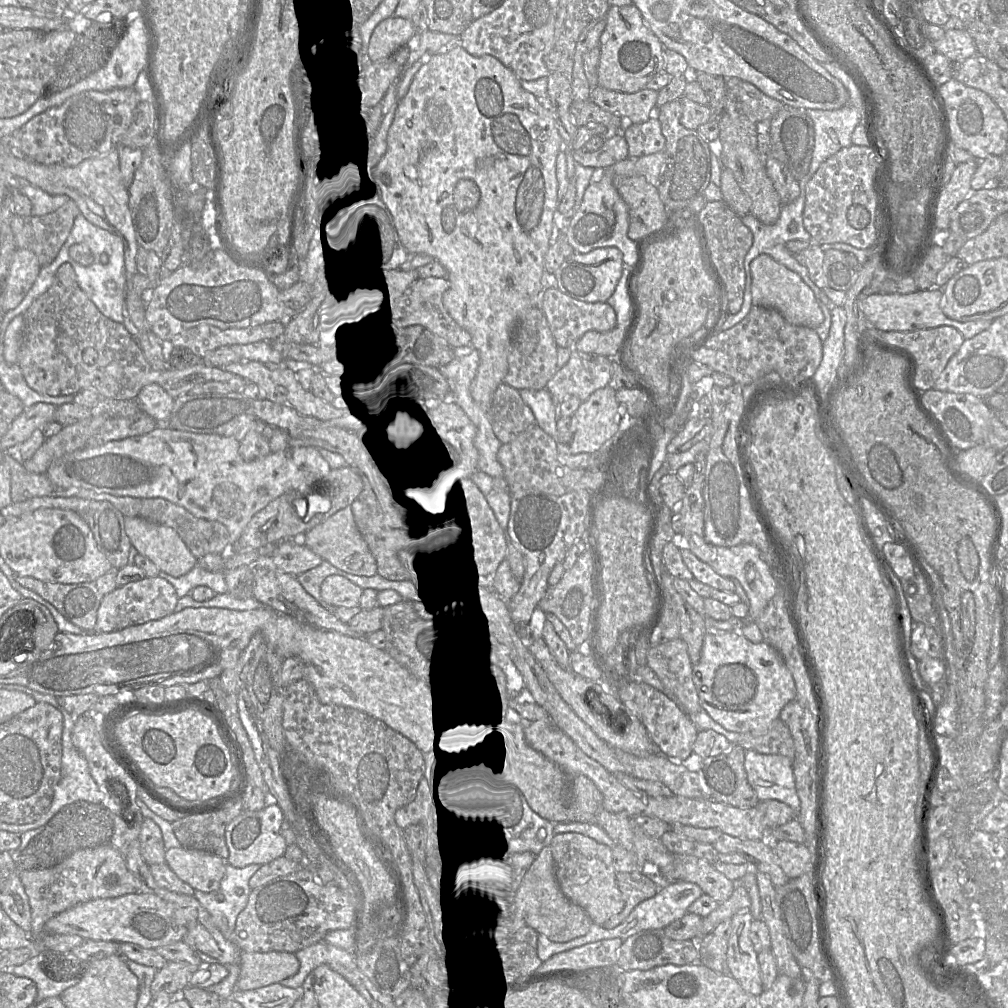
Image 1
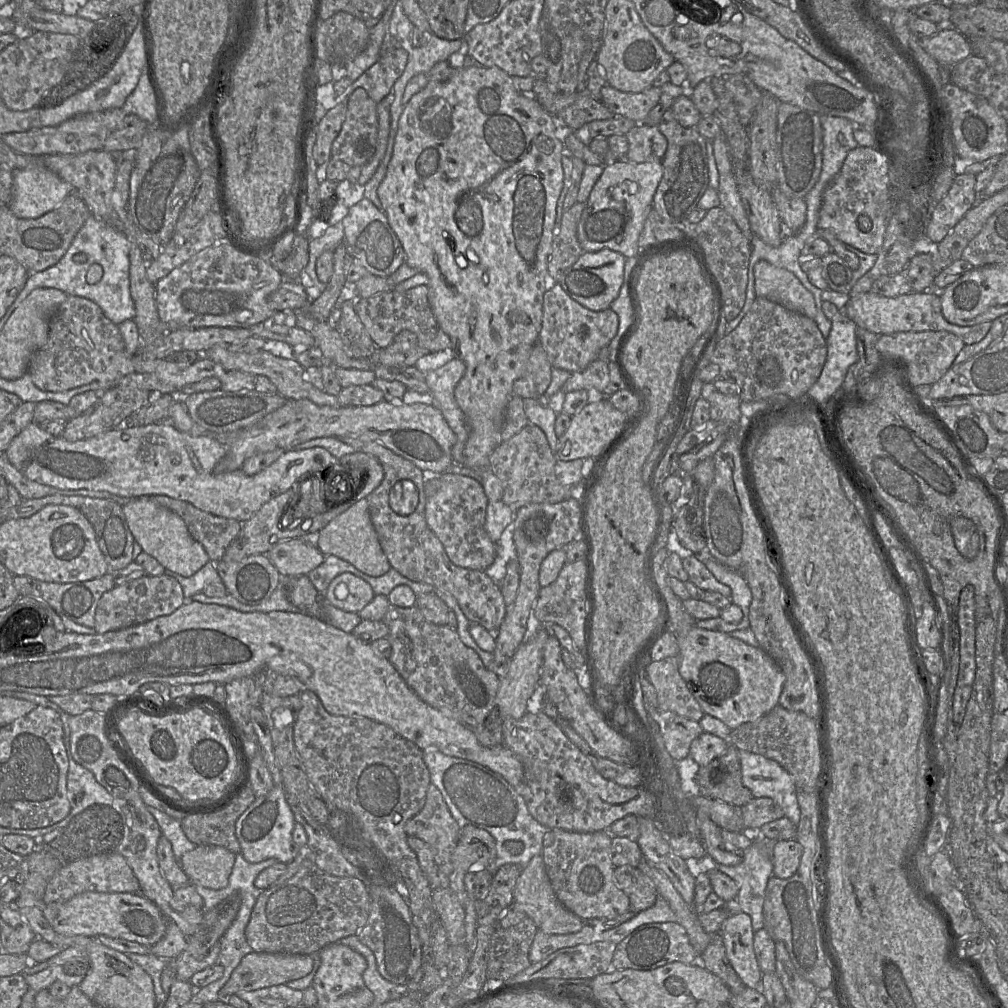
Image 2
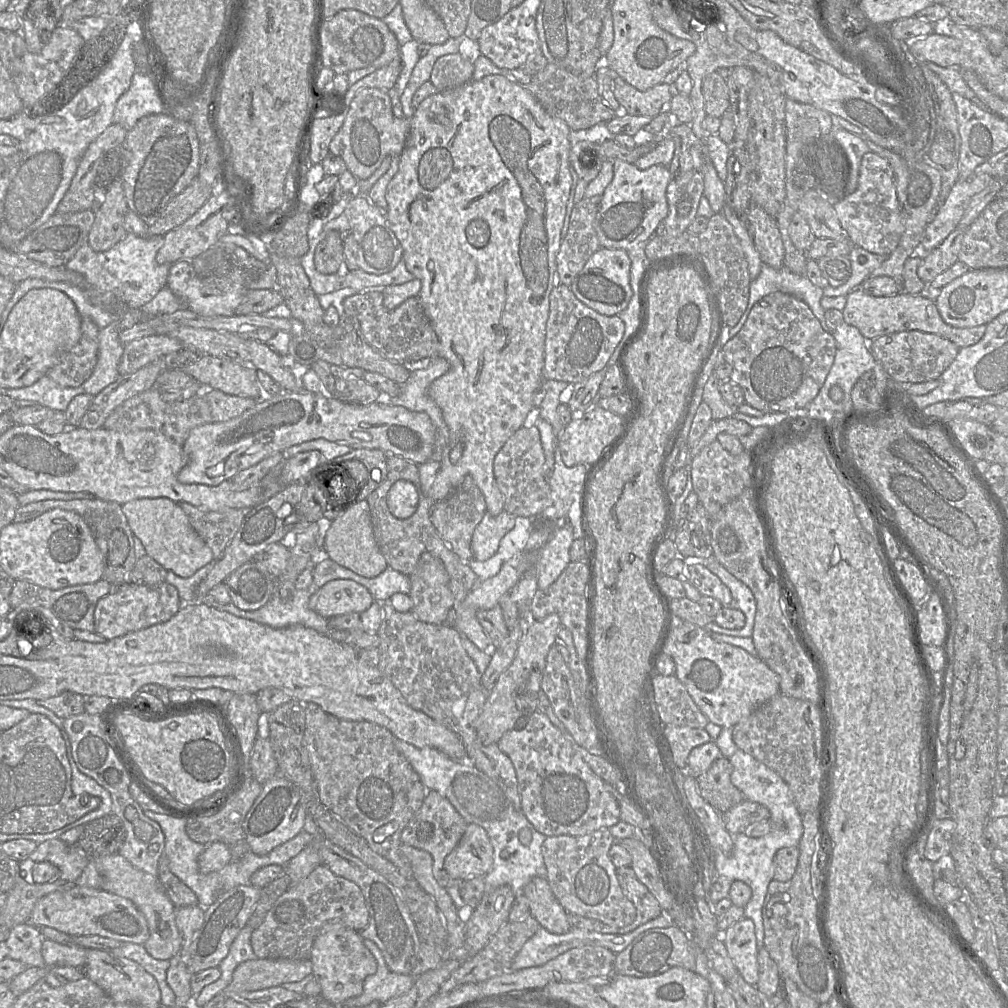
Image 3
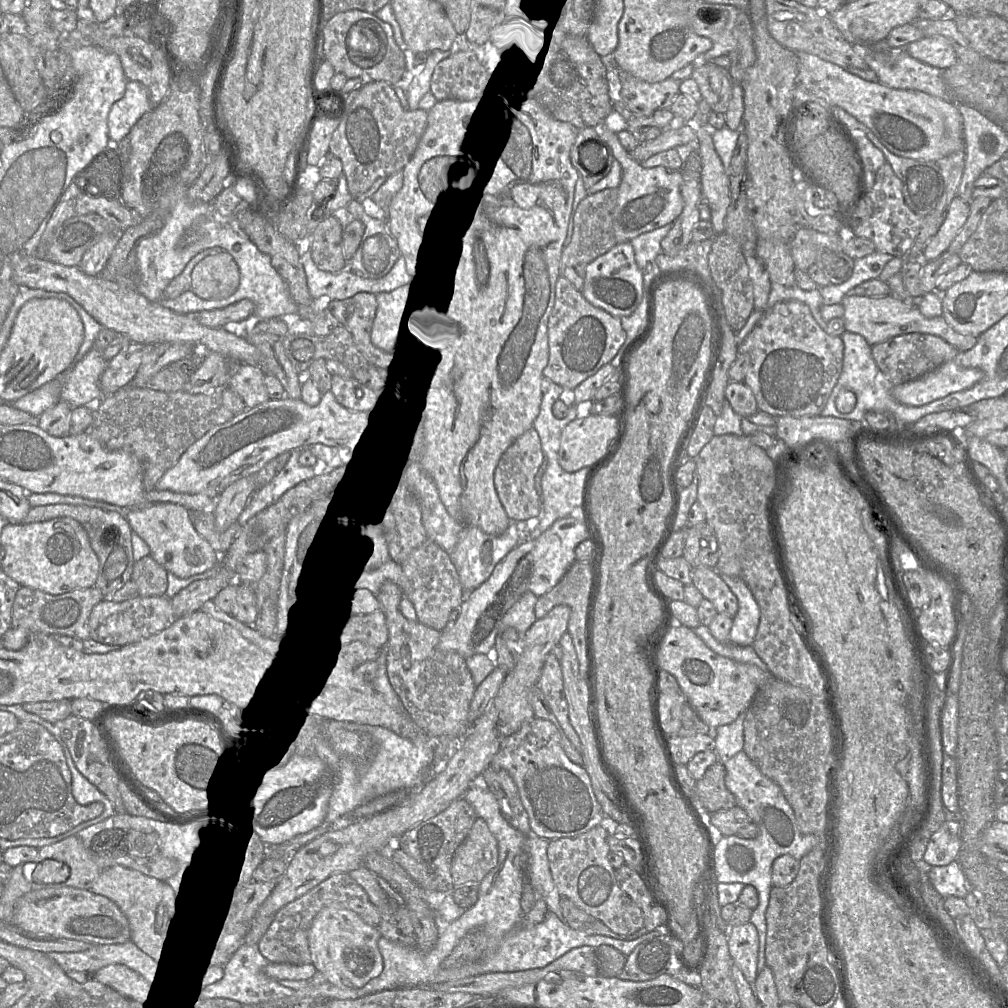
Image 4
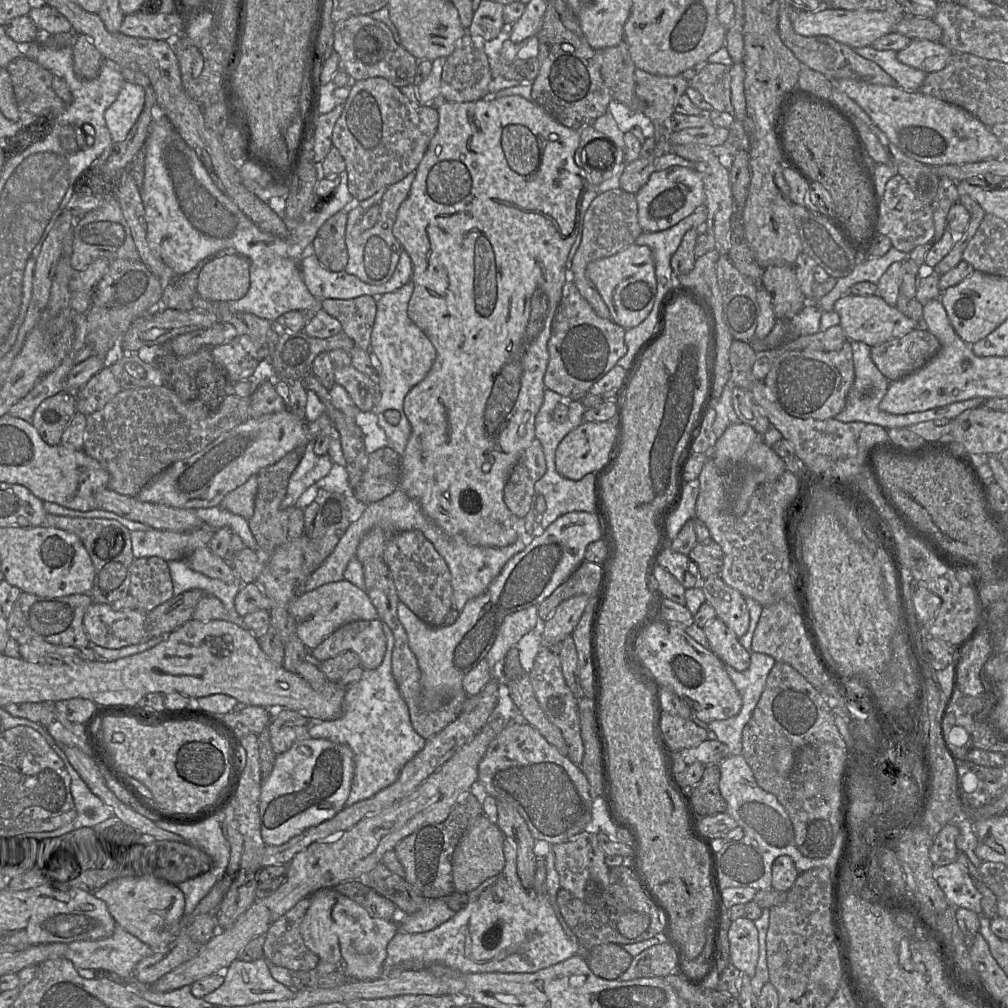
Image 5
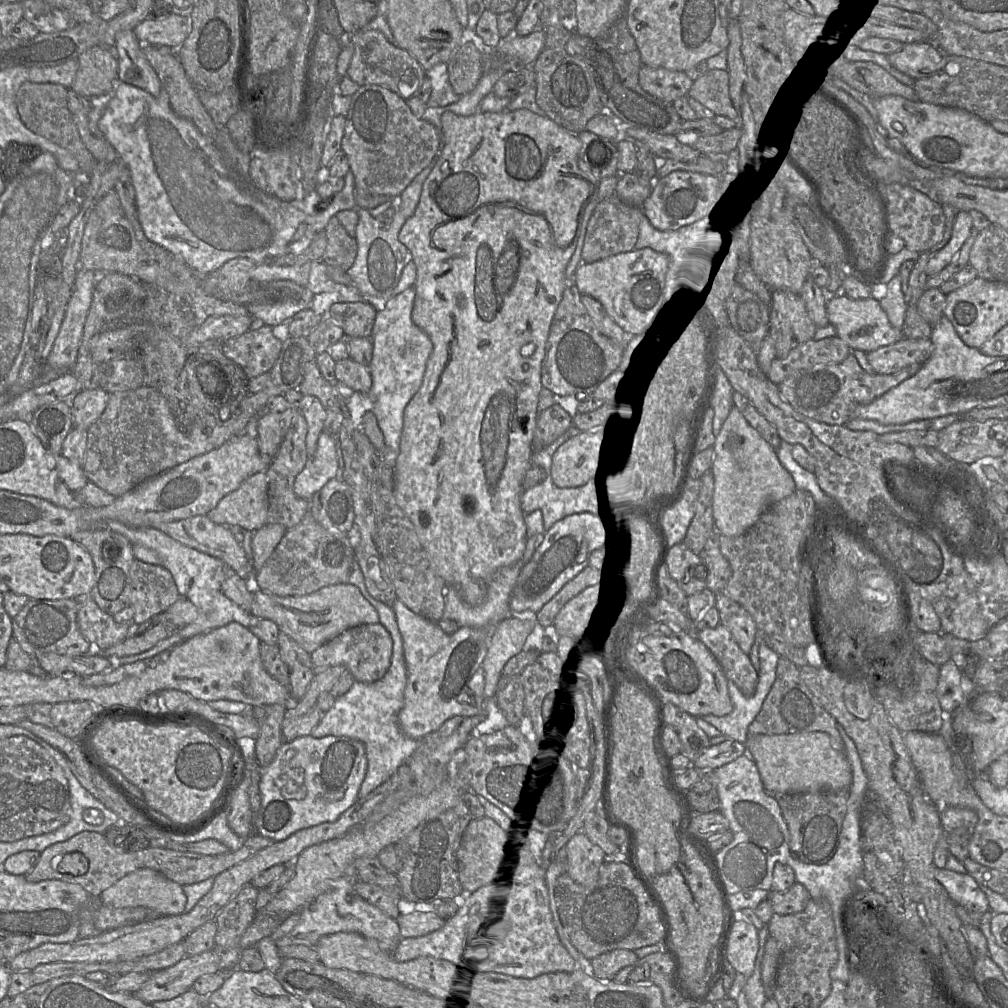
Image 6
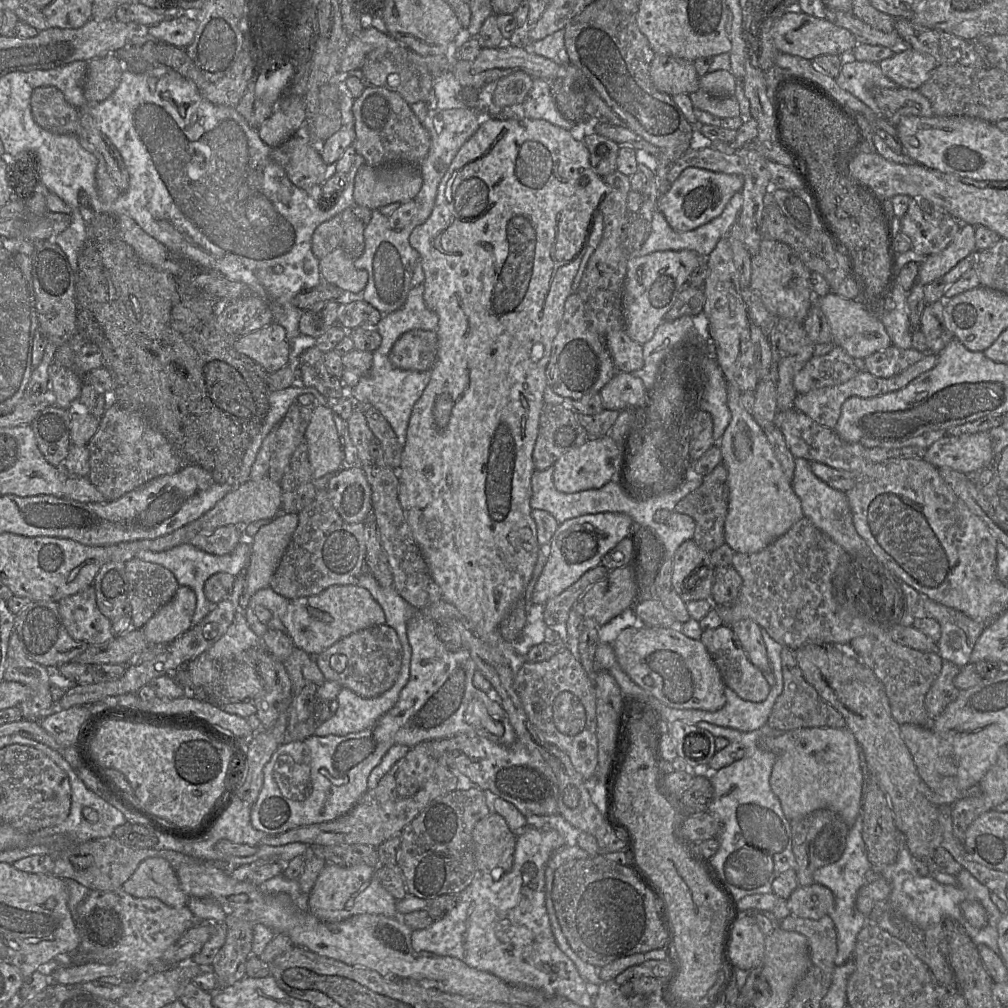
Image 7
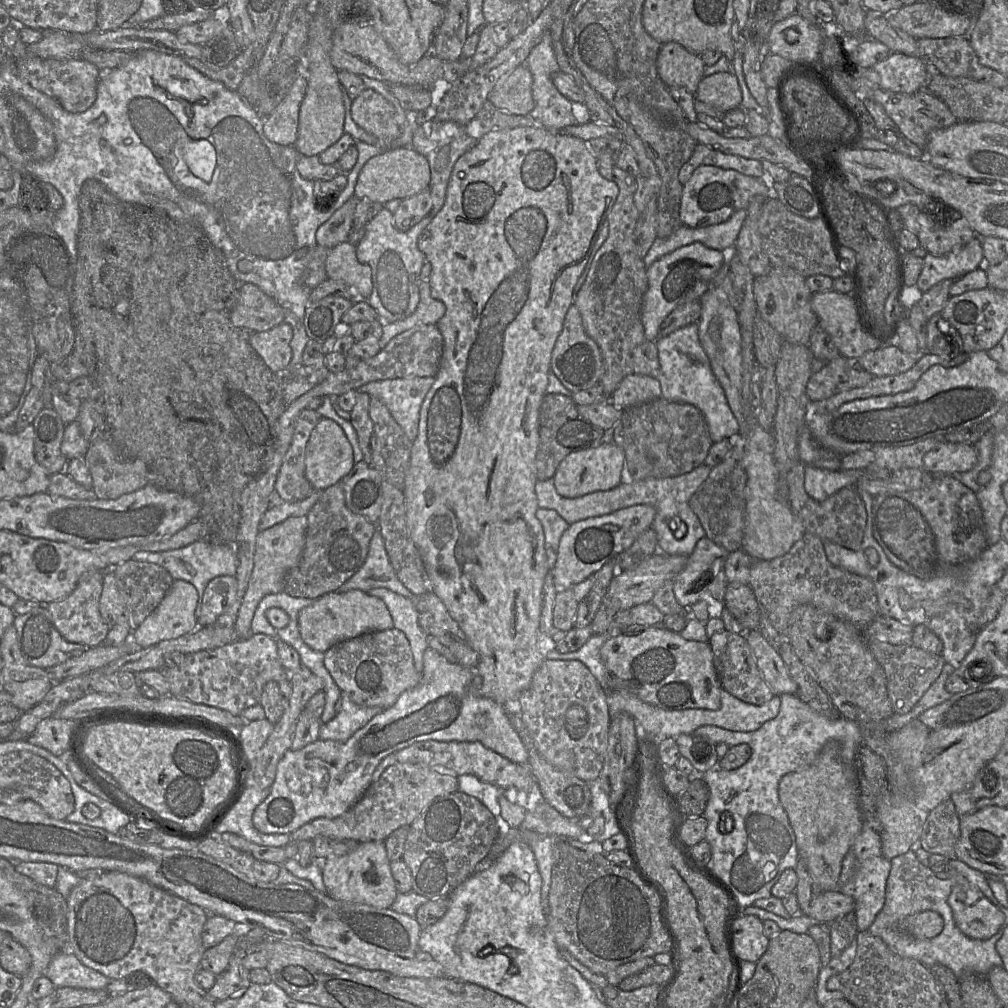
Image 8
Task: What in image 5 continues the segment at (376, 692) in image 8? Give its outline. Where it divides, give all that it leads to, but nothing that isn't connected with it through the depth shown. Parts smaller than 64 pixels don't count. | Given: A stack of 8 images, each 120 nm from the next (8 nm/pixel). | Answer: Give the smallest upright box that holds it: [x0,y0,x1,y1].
[309,620,386,670]

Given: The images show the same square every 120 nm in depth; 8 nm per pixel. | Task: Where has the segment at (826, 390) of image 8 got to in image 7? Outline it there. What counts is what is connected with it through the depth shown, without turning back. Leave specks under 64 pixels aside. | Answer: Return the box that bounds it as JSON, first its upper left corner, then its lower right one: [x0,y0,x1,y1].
[793,346,859,394]

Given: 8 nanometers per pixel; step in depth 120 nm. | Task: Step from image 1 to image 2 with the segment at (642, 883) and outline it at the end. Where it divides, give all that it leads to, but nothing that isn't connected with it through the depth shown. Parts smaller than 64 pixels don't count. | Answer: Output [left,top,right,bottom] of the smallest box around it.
[583,865,658,931]

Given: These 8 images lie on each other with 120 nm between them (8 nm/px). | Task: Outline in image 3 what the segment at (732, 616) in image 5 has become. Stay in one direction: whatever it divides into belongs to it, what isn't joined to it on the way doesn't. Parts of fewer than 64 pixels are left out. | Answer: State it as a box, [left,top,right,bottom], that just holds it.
[687,564,732,607]

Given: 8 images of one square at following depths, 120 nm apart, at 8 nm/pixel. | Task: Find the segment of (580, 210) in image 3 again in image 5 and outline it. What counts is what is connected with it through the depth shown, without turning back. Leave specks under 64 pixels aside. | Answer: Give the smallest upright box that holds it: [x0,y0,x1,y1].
[568,188,642,319]

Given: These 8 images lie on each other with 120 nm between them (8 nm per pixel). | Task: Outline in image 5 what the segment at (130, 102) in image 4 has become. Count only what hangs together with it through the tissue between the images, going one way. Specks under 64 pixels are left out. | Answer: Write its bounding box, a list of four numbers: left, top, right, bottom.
[104,82,145,143]

